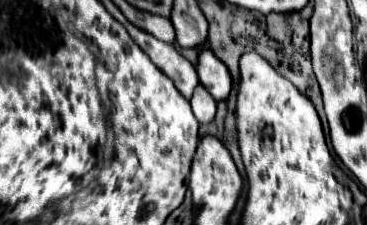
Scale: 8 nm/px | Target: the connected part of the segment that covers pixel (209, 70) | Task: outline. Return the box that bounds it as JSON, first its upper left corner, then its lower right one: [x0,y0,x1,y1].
[196,49,232,101]

